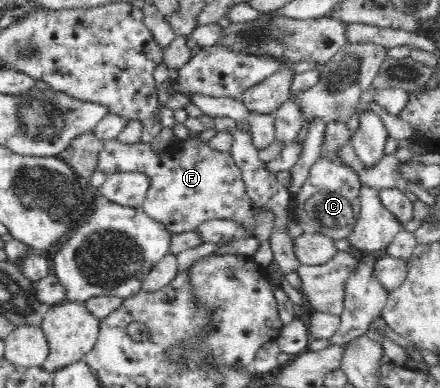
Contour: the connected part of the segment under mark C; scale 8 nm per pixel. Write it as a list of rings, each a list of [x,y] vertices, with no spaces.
[[[322,156],[312,165],[304,187],[295,195],[297,207],[292,209],[292,215],[309,231],[320,232],[335,240],[348,239],[360,213],[361,186],[359,174],[350,165],[340,159]]]

